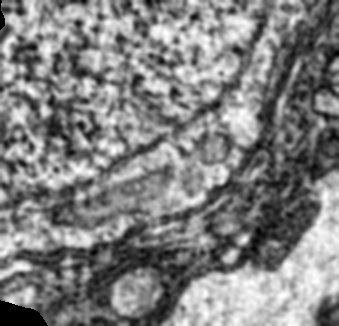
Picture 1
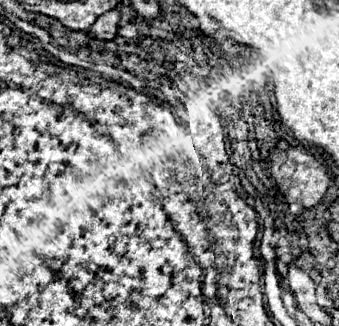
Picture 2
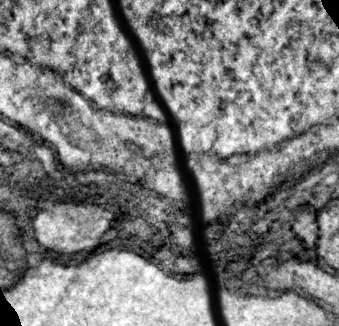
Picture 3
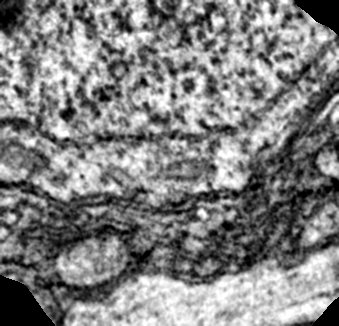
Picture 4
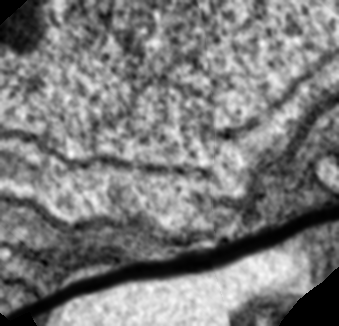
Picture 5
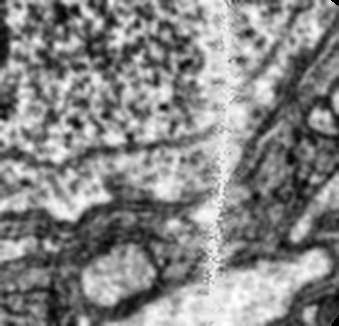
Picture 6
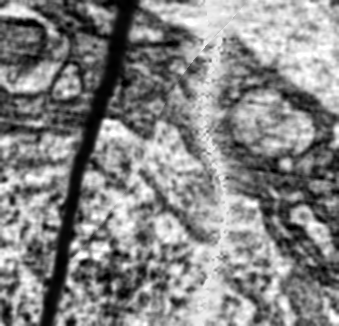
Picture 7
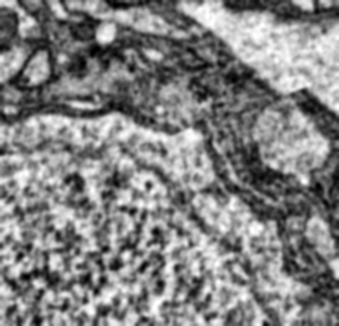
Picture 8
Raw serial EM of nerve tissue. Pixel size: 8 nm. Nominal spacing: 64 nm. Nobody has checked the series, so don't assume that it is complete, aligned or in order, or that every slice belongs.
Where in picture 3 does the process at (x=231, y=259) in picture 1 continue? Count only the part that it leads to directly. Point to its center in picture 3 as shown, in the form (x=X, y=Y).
(x=180, y=265)

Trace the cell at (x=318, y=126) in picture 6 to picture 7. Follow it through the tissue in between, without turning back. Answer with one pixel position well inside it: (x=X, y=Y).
(x=69, y=85)

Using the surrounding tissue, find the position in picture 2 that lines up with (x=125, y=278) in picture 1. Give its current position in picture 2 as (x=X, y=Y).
(x=287, y=189)

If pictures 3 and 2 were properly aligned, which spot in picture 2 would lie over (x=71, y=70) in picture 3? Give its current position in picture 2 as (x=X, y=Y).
(x=192, y=317)

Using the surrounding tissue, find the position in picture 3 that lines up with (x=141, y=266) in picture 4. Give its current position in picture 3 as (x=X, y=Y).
(x=126, y=244)

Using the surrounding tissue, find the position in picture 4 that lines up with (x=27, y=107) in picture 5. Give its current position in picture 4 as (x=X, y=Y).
(x=19, y=92)

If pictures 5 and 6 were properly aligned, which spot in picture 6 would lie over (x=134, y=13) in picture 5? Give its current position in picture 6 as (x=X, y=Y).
(x=88, y=6)

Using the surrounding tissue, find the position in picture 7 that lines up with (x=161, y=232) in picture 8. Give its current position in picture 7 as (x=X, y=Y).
(x=143, y=233)

